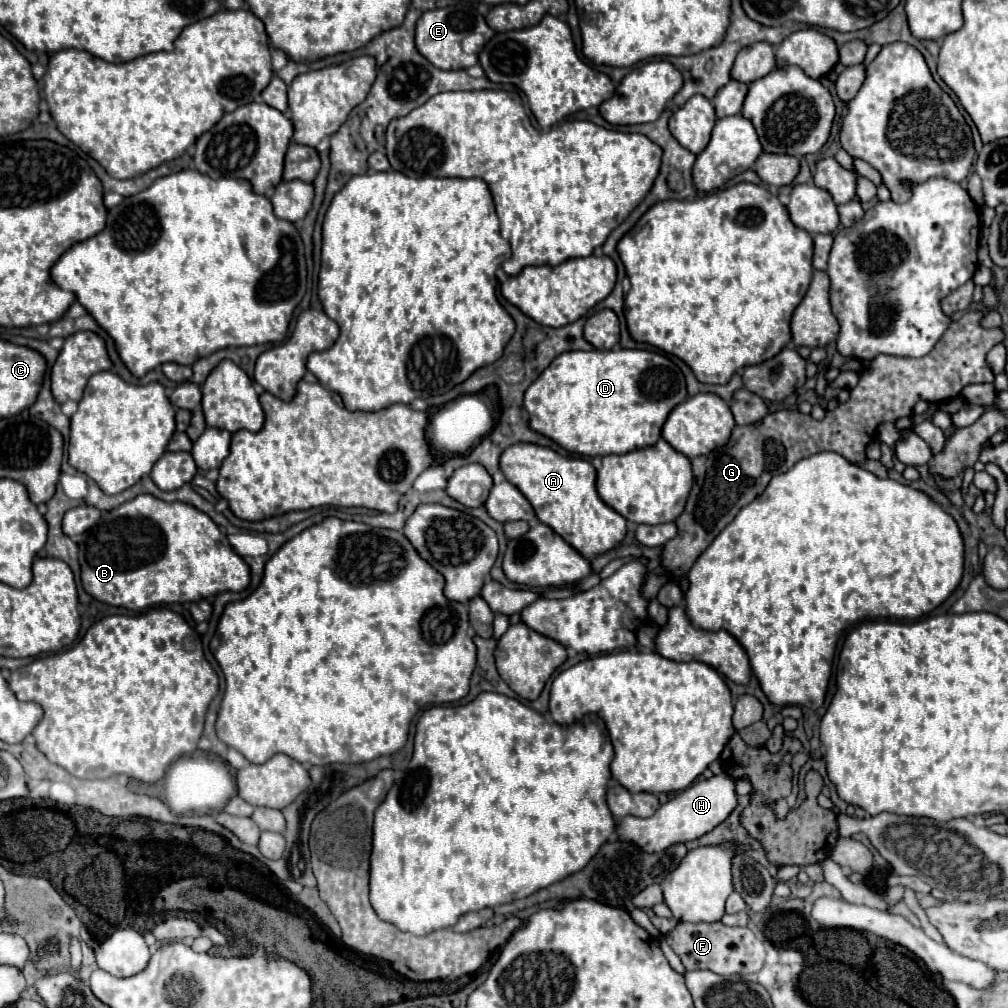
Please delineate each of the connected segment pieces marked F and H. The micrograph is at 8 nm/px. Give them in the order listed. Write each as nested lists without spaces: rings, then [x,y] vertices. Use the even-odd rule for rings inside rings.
[[[678,923],[664,935],[674,953],[682,959],[686,971],[710,969],[718,975],[748,975],[762,969],[766,951],[762,941],[748,927],[728,927],[718,923]]]
[[[714,775],[712,779],[700,779],[694,781],[686,791],[678,793],[670,801],[666,801],[652,817],[640,819],[640,817],[624,817],[616,825],[618,839],[624,843],[632,843],[640,847],[646,853],[658,853],[664,851],[676,843],[688,843],[704,833],[712,831],[716,825],[720,825],[736,807],[736,791],[734,791],[734,779],[728,775]]]

